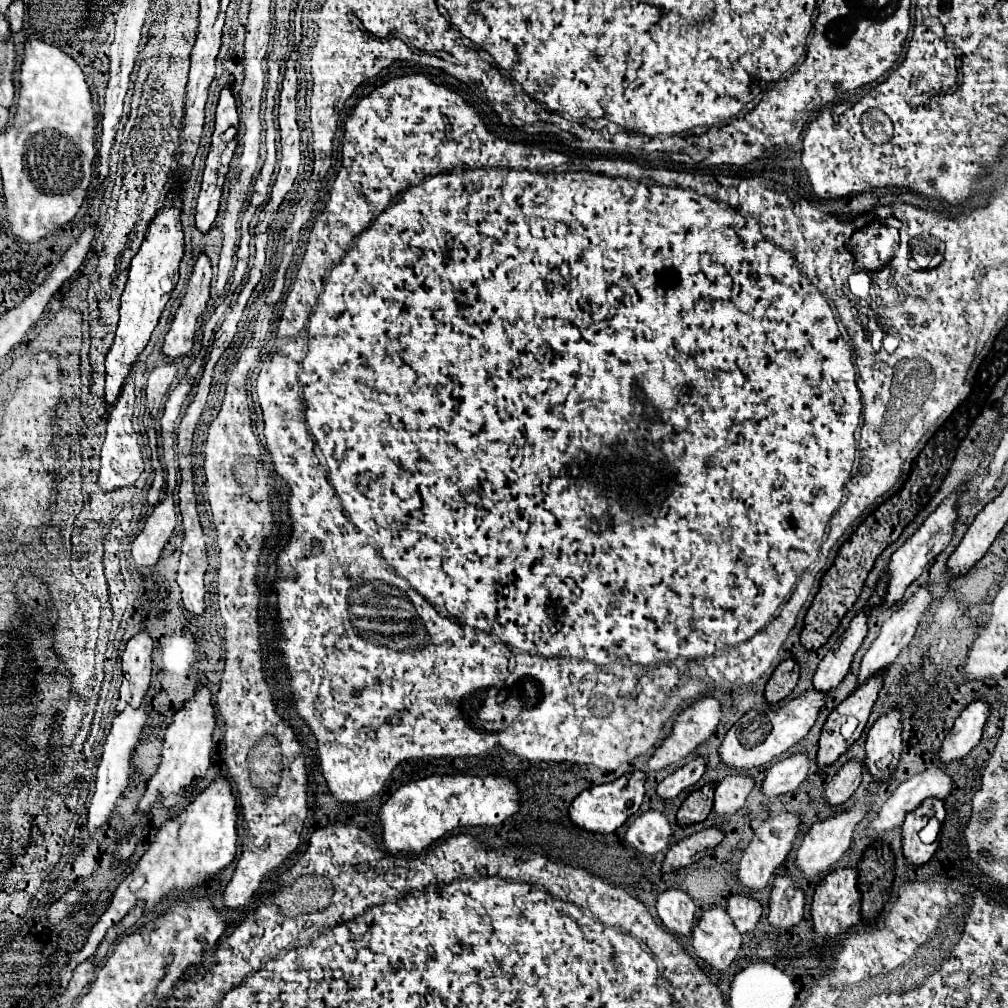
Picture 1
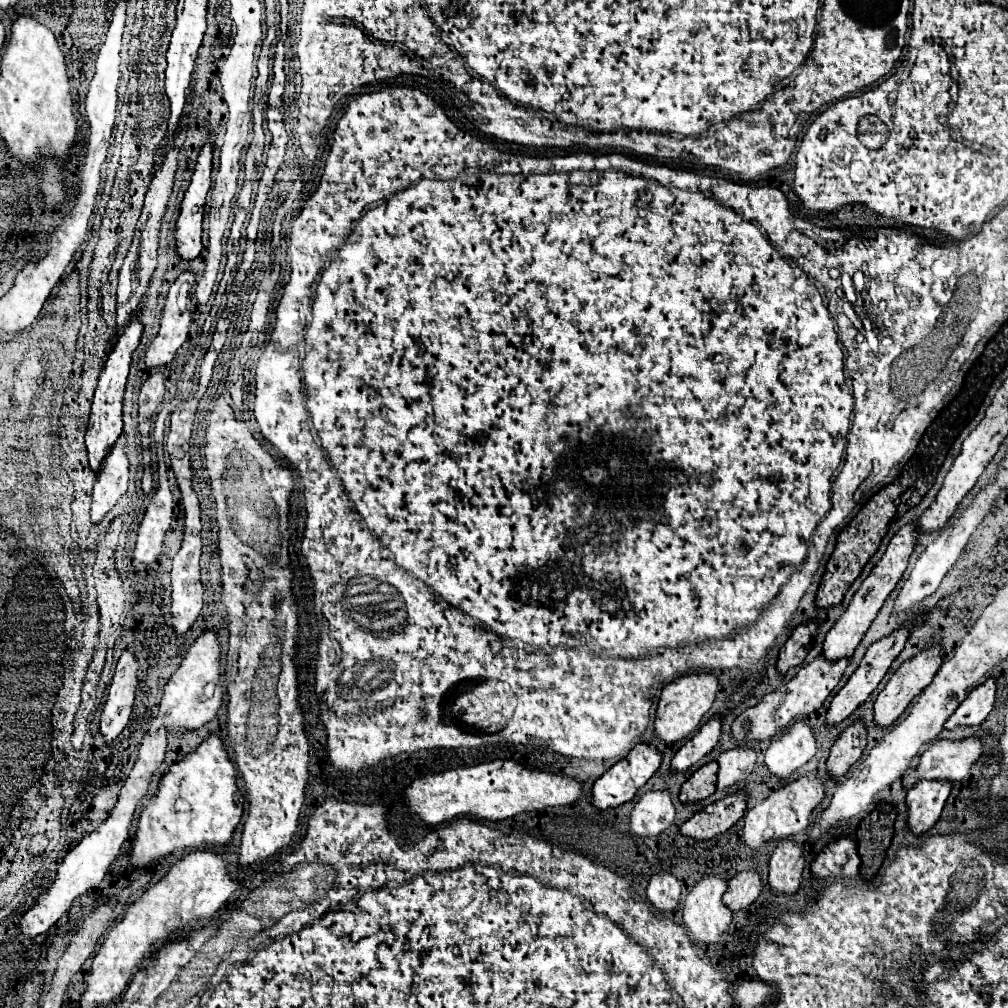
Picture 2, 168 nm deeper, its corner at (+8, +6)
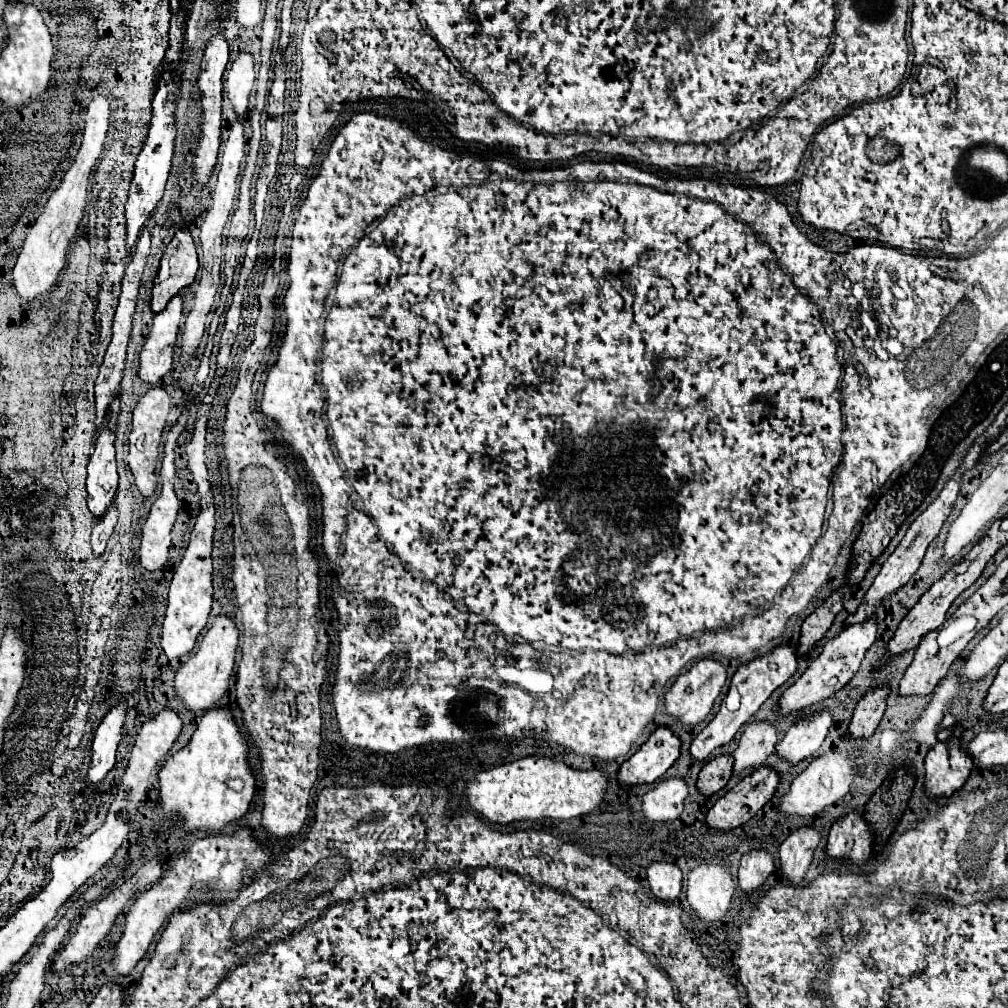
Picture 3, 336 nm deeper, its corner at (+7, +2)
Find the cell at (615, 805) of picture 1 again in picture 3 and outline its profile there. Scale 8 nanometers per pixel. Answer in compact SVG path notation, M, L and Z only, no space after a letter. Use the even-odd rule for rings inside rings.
M659 726L649 740L621 766L619 782L623 786L633 784L653 784L661 778L681 754L679 736L667 728Z

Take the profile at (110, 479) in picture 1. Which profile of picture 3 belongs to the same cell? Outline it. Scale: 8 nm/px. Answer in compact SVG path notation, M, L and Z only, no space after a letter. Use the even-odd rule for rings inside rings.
M113 504L113 506L105 512L105 516L103 516L101 520L97 520L95 526L93 526L91 548L93 548L93 554L95 554L95 556L101 556L101 554L105 552L105 544L107 544L111 532L113 532L115 524L117 524L117 506Z

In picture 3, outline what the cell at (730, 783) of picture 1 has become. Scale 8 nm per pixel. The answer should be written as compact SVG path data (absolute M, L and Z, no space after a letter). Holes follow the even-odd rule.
M757 720L745 726L739 748L733 752L735 764L733 772L741 772L743 768L759 768L765 764L765 758L773 754L777 746L777 728L769 720Z

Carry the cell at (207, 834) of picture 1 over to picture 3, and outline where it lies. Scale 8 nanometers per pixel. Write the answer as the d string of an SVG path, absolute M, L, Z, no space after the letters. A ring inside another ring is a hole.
M213 708L209 712L203 714L203 718L197 724L195 734L191 736L191 740L173 756L169 756L159 772L159 784L161 784L161 792L159 792L159 810L161 812L179 812L183 814L183 822L179 824L181 830L185 832L199 832L205 830L207 834L219 832L225 824L239 820L245 816L249 802L253 798L255 792L255 776L249 768L249 744L243 736L243 732L239 730L237 722L233 720L233 714L227 708Z

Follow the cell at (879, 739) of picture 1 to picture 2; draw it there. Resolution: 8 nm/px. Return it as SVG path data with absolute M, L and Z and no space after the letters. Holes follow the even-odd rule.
M928 646L924 652L916 654L912 660L904 662L904 664L892 674L892 678L890 678L888 684L886 684L886 688L878 694L878 698L876 698L876 702L874 702L874 724L876 724L878 728L892 726L892 724L902 716L902 712L906 710L906 706L912 702L912 698L914 698L916 694L920 694L922 688L926 688L926 686L932 682L932 678L934 678L936 670L940 668L940 664L942 664L940 646Z

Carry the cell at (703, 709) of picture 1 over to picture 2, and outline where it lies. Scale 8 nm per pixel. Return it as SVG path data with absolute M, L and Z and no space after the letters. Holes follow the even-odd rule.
M690 674L670 682L670 686L662 690L660 704L656 710L656 720L654 720L656 738L660 738L666 744L674 744L678 740L688 738L700 726L702 716L710 710L716 690L718 690L718 680L712 674Z

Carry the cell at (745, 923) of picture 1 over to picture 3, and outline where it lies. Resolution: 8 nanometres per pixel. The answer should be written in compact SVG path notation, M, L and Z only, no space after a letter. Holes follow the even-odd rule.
M751 850L751 852L743 854L741 864L739 864L739 874L737 874L741 890L745 890L745 892L755 890L757 886L761 886L767 880L767 876L773 870L775 870L773 856L767 850Z

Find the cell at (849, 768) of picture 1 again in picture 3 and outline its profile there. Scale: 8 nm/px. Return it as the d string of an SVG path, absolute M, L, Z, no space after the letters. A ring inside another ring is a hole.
M877 686L869 690L859 702L853 712L853 720L849 726L849 732L853 738L869 738L873 736L875 728L879 726L883 712L887 708L887 696L889 696L889 686Z

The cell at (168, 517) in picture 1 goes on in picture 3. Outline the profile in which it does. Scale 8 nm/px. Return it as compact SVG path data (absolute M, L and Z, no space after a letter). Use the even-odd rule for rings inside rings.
M183 411L179 417L177 424L173 426L168 433L165 434L166 443L164 445L164 455L162 459L162 467L160 475L162 478L162 490L159 494L159 498L155 500L155 504L151 506L151 512L145 520L145 526L143 526L143 532L141 532L141 546L139 546L139 562L145 570L153 572L153 570L159 570L163 568L163 564L167 562L167 554L169 554L169 546L171 546L171 528L173 528L173 522L175 522L175 516L181 508L181 501L175 496L174 481L176 478L177 468L175 467L175 448L180 435L186 430L188 423L189 413Z

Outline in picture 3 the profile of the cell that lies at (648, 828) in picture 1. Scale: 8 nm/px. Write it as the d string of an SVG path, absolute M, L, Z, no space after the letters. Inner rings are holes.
M665 778L643 796L643 814L651 822L667 822L679 818L683 812L683 800L689 788L683 778Z

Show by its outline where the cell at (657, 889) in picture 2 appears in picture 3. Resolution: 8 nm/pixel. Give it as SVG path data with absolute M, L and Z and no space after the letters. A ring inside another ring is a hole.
M667 860L651 862L647 866L647 880L651 886L651 892L665 902L671 902L681 892L681 870L677 864L671 864Z

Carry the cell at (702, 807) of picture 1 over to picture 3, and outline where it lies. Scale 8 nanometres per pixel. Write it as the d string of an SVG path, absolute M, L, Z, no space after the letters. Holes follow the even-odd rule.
M721 754L713 760L709 760L697 778L697 788L701 794L711 796L715 792L719 792L731 778L733 772L733 756L731 754Z

